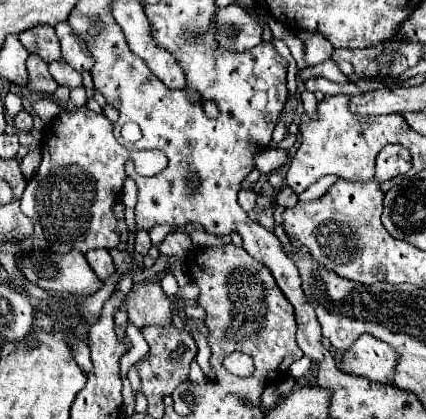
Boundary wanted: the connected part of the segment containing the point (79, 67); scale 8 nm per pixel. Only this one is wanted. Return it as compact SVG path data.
M60 22L56 26L56 36L60 40L62 58L66 60L66 64L70 64L76 72L92 70L94 58L92 58L92 54L86 52L82 40L76 38L76 34L72 34L72 28L68 26L68 22Z

